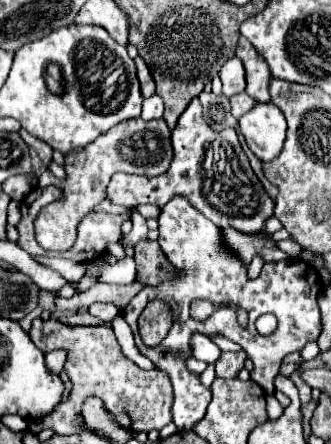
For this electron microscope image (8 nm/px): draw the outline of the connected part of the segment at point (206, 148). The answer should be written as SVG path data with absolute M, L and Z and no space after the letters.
M198 97L192 99L180 115L176 129L172 131L172 147L174 159L168 173L160 177L116 173L106 187L106 199L114 205L134 209L144 203L164 207L172 197L182 195L218 227L234 227L242 233L258 233L264 229L264 221L274 213L274 201L266 195L262 183L254 175L248 157L238 143L236 131L232 127L214 131L202 117Z

